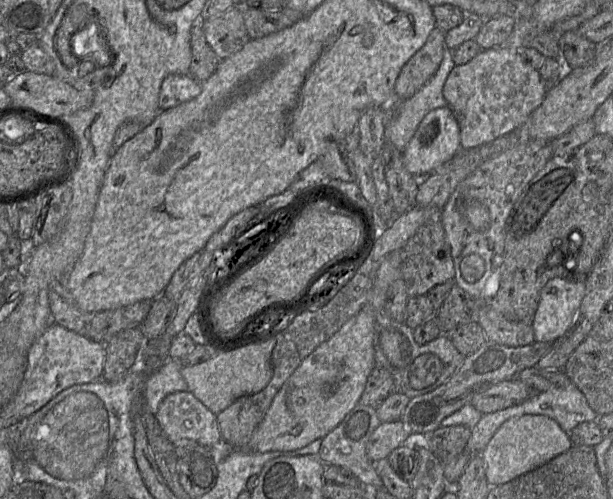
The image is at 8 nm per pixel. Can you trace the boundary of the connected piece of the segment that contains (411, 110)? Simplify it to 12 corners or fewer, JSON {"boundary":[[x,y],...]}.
{"boundary":[[444,41],[436,73],[411,98],[390,103],[385,142],[405,150],[423,118],[446,107],[455,67]]}

